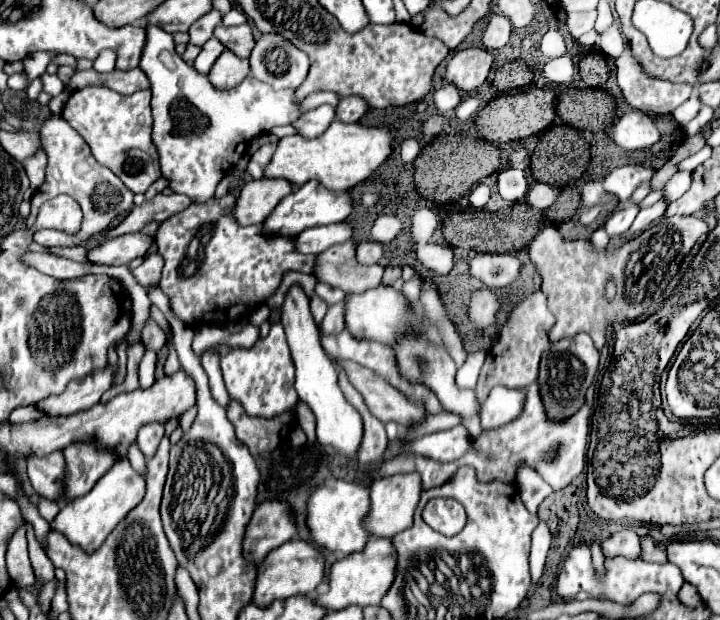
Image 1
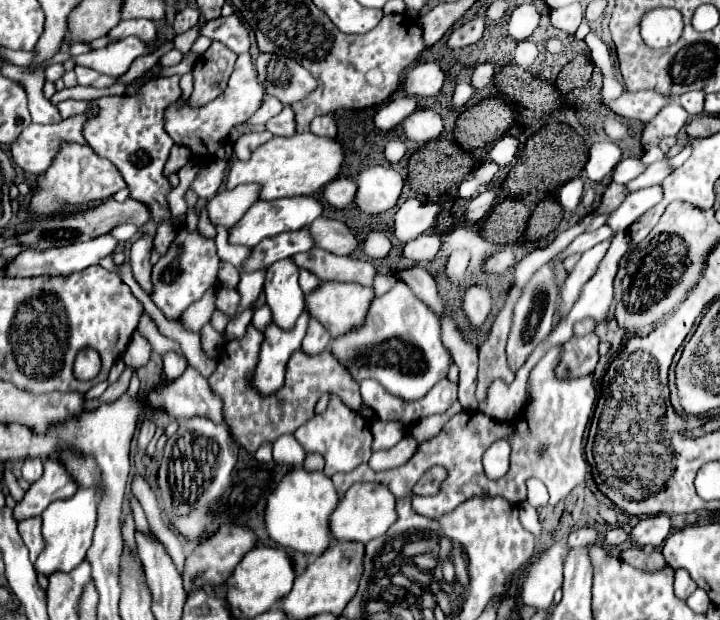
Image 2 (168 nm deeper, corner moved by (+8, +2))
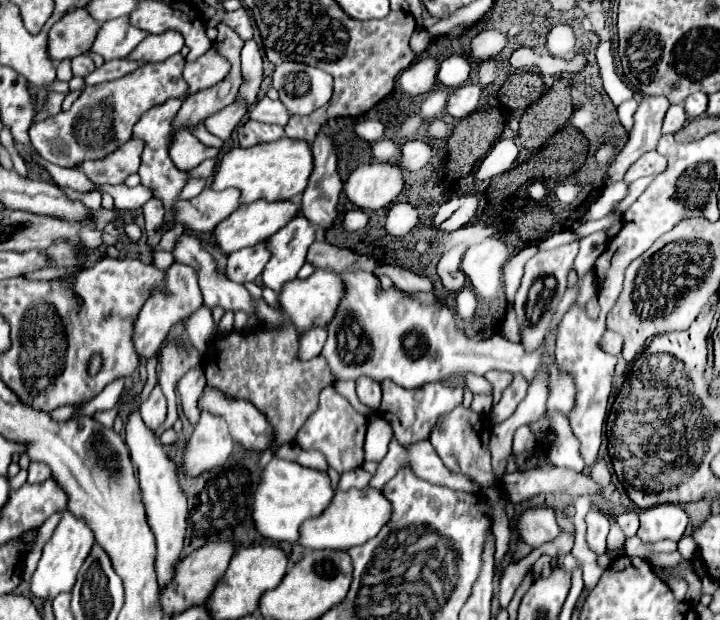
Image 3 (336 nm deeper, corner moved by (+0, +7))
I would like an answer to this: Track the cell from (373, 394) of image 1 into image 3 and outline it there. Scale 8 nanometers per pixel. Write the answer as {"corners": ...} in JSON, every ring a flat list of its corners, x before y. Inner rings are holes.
{"corners":[[286,321,286,325,276,329,276,331,268,331,268,329,262,329,262,327,258,327,258,329,250,331,250,333,232,331,230,335,222,335,220,339,216,339,214,345,206,351,206,355,204,355,206,383,210,387,220,389,224,395,228,395,232,399,252,401,254,407,258,411,262,411,268,417,268,421,272,423,278,443,282,443,282,445,292,443,296,433,298,433,298,429,304,425,304,421,316,409,320,391,326,385,332,385,336,381,332,377,332,373,328,369,328,363,324,361,322,355,314,357,310,361,298,361,296,351,298,351,298,331,292,327,290,321]]}

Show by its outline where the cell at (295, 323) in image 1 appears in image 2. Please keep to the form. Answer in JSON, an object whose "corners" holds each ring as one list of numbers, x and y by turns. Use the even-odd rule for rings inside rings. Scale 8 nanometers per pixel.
{"corners":[[292,258,278,260,268,268,264,294,272,310,272,322,284,330,292,328,304,312,304,292,298,284,298,268]]}

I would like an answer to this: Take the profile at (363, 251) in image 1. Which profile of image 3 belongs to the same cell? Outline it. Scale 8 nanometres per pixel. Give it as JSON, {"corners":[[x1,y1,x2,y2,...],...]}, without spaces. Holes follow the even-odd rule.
{"corners":[[320,133,312,145,314,171,302,195,302,213,316,227,328,229,336,219,336,203,342,191,342,181,336,173,336,155,332,139]]}

